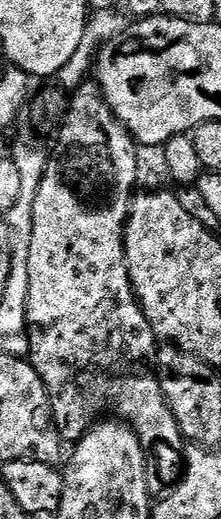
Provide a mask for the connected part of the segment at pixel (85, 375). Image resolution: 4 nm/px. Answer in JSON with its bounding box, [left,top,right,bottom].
[26,80,186,488]

